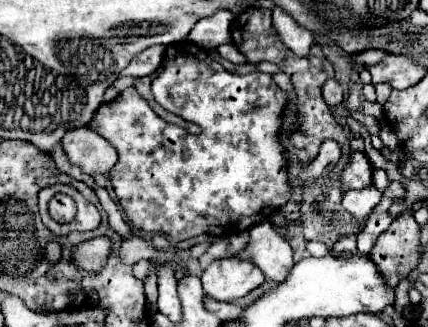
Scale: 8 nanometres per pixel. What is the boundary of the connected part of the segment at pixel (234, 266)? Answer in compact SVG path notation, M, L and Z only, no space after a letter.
M232 257L214 261L204 269L200 279L208 297L218 301L234 301L258 287L264 281L264 273L256 265Z

